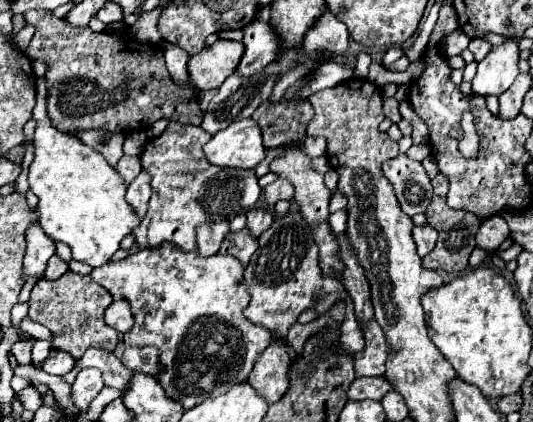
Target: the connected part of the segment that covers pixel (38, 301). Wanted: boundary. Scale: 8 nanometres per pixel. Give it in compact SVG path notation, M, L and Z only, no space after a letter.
M66 271L60 279L48 281L40 279L30 295L28 315L48 327L54 335L54 347L70 353L76 361L84 355L84 349L100 347L104 351L114 351L118 343L118 333L104 323L104 311L112 303L112 295L92 281L90 275L74 275Z

